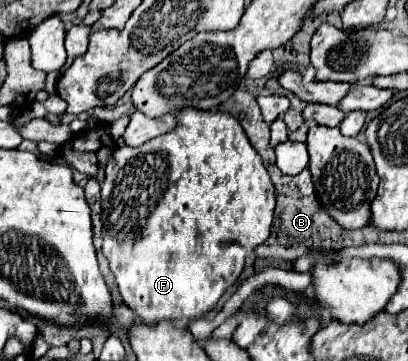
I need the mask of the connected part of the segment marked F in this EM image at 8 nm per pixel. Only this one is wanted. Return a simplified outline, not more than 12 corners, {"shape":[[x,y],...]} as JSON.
{"shape":[[229,113],[117,147],[103,247],[143,323],[197,319],[267,241]]}

